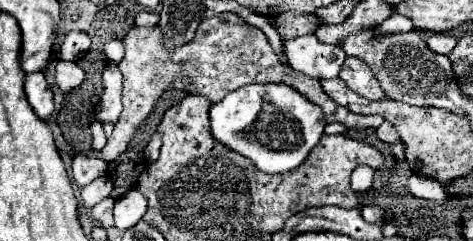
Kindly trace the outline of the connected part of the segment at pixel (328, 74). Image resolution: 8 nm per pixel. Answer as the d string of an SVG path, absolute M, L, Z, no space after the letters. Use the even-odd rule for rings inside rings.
M313 34L283 42L289 66L317 80L333 80L339 74L345 50L341 46L321 44Z

